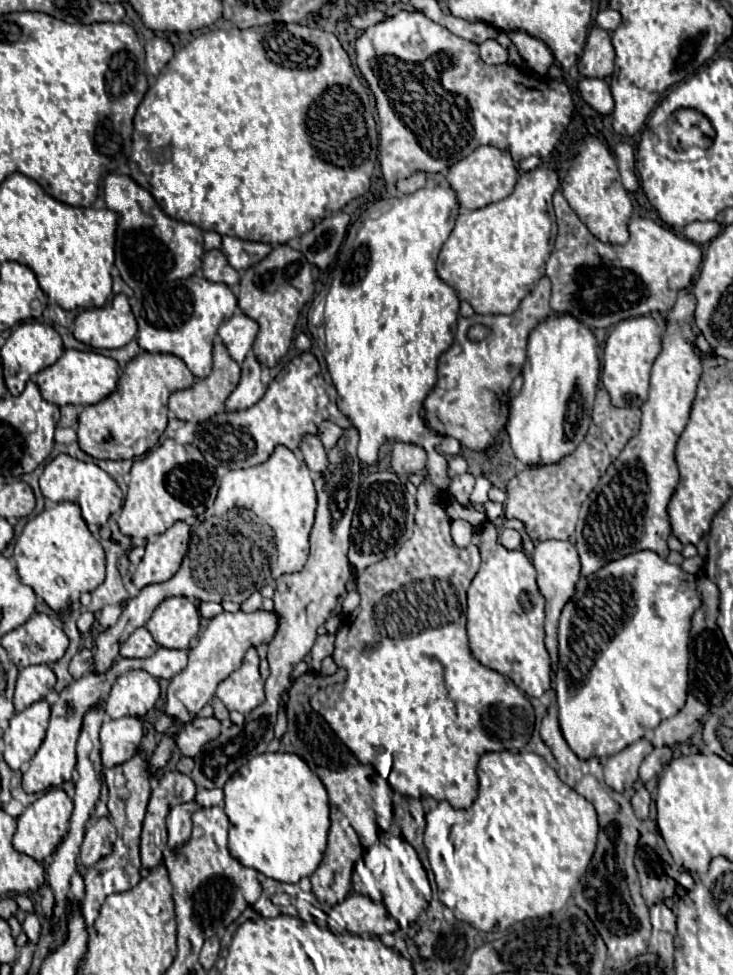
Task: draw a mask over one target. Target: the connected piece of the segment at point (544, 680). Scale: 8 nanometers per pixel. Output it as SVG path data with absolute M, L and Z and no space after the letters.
M487 521L481 527L481 543L479 543L481 567L467 589L469 649L481 665L509 677L521 691L525 691L525 695L541 697L549 689L549 683L551 683L551 661L549 661L549 653L545 649L545 631L543 631L545 601L535 583L535 569L533 569L531 561L525 557L525 553L521 549L509 551L497 541L499 541L497 527L491 521Z

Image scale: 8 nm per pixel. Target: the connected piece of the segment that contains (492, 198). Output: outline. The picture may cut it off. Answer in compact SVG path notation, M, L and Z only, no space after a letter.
M483 145L483 147L477 147L469 157L457 161L449 169L447 181L449 181L451 189L455 191L459 205L463 209L481 209L489 203L505 199L513 191L513 187L517 183L517 169L507 151L501 151L491 145Z

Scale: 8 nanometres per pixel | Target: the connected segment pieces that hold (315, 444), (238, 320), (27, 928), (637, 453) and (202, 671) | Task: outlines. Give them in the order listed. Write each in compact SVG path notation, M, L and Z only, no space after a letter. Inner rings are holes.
M303 435L303 441L301 441L301 453L303 453L303 459L307 463L307 467L313 471L313 473L323 473L325 467L327 467L327 451L323 447L323 443L319 441L317 435Z
M235 313L231 319L227 319L219 327L219 337L223 339L231 357L237 363L243 363L243 359L247 357L247 353L253 347L257 331L259 331L259 325L251 317L243 315L243 313Z
M29 913L25 919L23 919L23 931L25 931L25 935L29 937L29 941L33 941L33 943L37 943L39 941L39 933L41 933L41 921L33 915L33 913Z
M691 287L677 291L677 301L667 313L667 329L663 335L661 353L651 369L649 399L643 403L641 429L629 439L619 457L601 477L599 485L581 505L575 529L577 551L581 559L581 575L591 575L605 563L621 559L641 549L653 549L657 555L667 557L667 537L671 523L667 503L679 483L675 465L675 443L683 433L691 405L695 399L697 383L701 379L701 357L695 353L695 295Z
M257 609L253 613L245 613L245 611L237 611L237 613L227 613L223 611L221 615L213 617L207 627L203 629L203 633L199 635L199 639L195 641L195 645L189 651L189 663L187 667L175 675L169 683L167 689L167 705L165 705L165 713L175 717L175 723L169 727L169 731L163 735L159 747L155 749L155 753L149 757L151 763L151 771L163 767L173 749L175 749L175 741L173 741L173 733L179 731L179 723L191 721L197 711L211 701L211 697L215 695L217 685L231 675L233 671L237 671L243 663L243 655L247 653L249 647L257 647L261 643L269 643L275 637L279 625L279 613L277 611L263 611Z

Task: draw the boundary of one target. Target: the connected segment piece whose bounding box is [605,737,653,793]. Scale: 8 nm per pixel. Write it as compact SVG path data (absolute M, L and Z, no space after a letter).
M643 737L643 739L635 741L633 745L625 747L623 753L611 755L605 763L605 783L619 793L633 789L633 785L637 781L639 765L651 749L653 749L651 741L647 741Z

